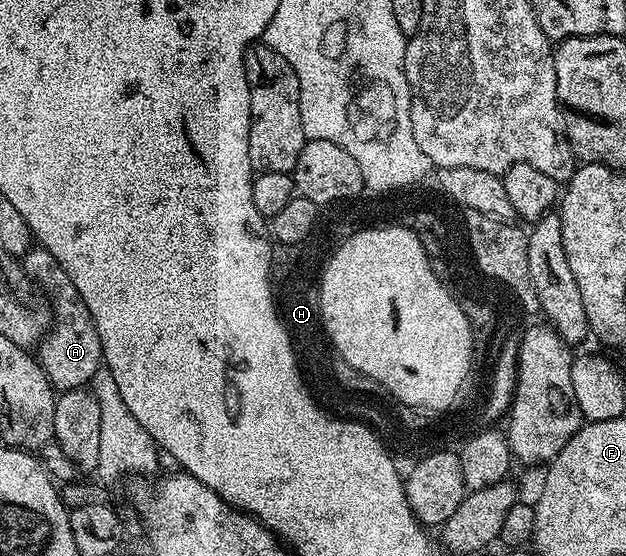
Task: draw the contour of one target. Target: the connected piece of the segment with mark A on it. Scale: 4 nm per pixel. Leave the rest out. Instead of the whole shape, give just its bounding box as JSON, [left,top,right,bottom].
[22,245,104,392]

